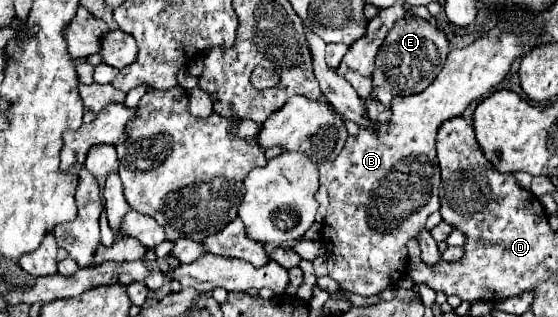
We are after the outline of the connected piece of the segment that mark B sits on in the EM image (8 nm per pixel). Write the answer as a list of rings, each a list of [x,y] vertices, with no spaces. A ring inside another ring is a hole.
[[[498,24],[474,44],[452,50],[446,60],[448,64],[444,64],[442,72],[424,92],[412,96],[396,96],[392,100],[392,122],[378,124],[370,120],[374,128],[362,126],[358,136],[348,136],[346,146],[334,162],[320,166],[320,184],[328,188],[330,196],[322,228],[322,244],[326,250],[328,276],[336,280],[342,290],[350,290],[360,296],[374,296],[390,288],[402,276],[408,264],[406,242],[418,236],[418,232],[426,228],[428,216],[440,208],[440,166],[436,162],[434,146],[440,124],[448,118],[460,116],[472,100],[482,98],[488,90],[500,84],[506,78],[514,58],[524,56],[532,46],[534,40],[530,40],[528,36],[520,32],[508,32],[506,24]]]

